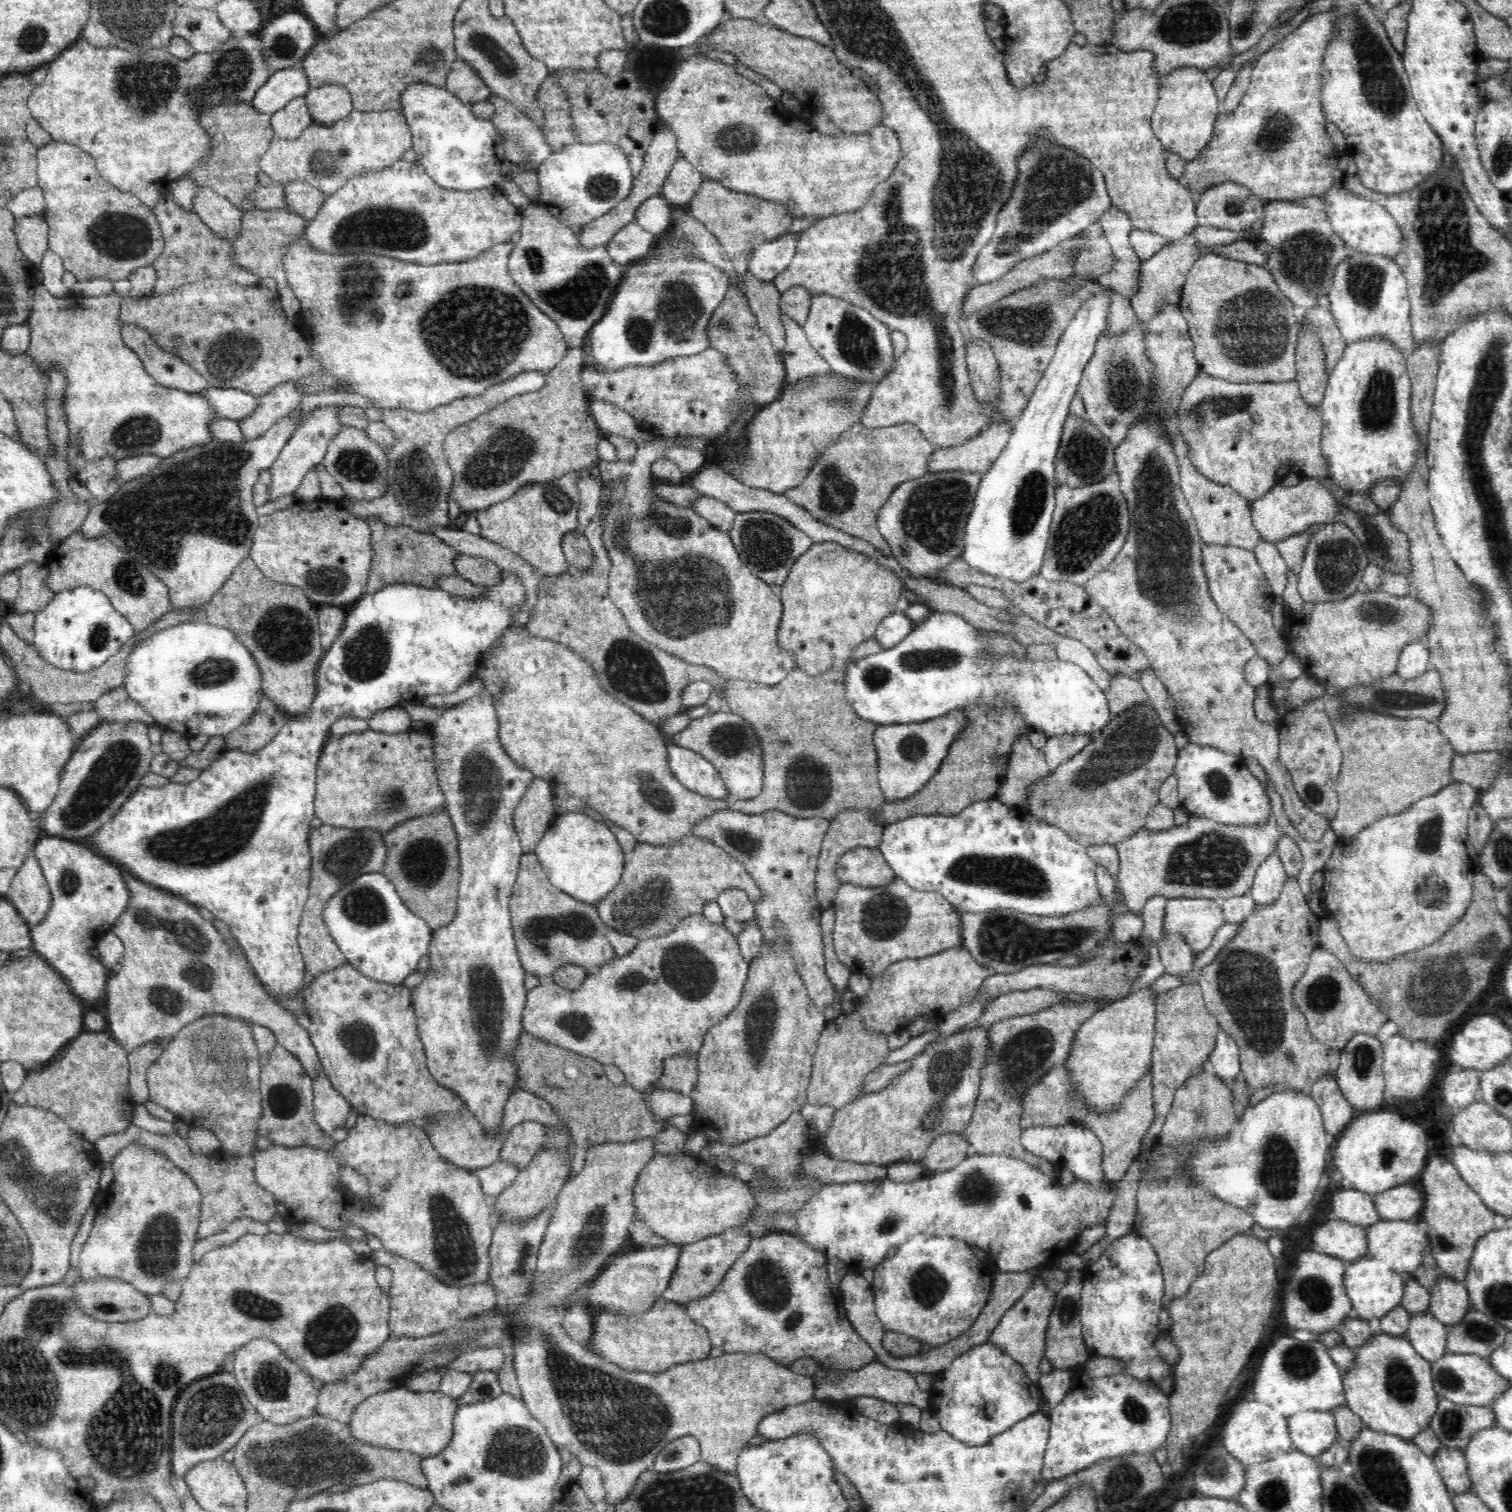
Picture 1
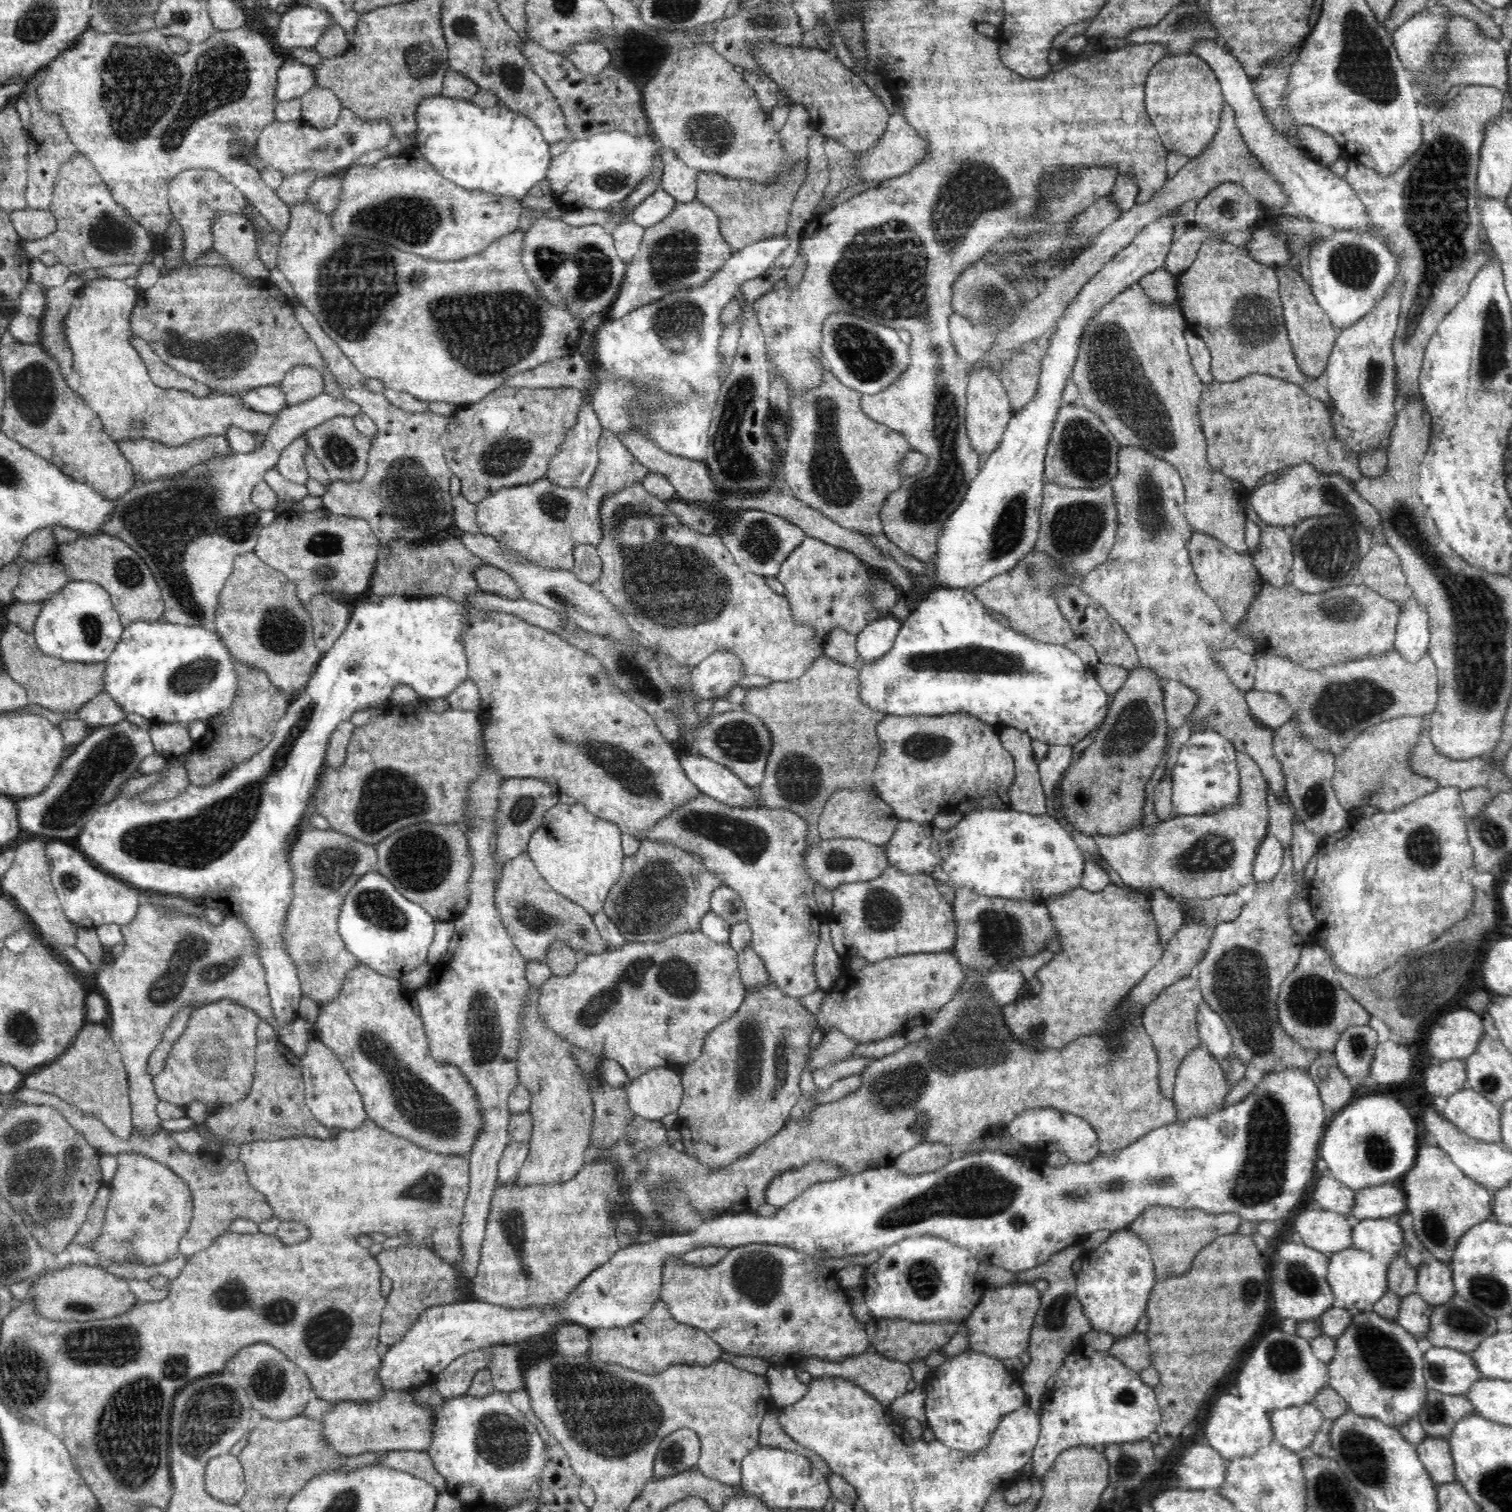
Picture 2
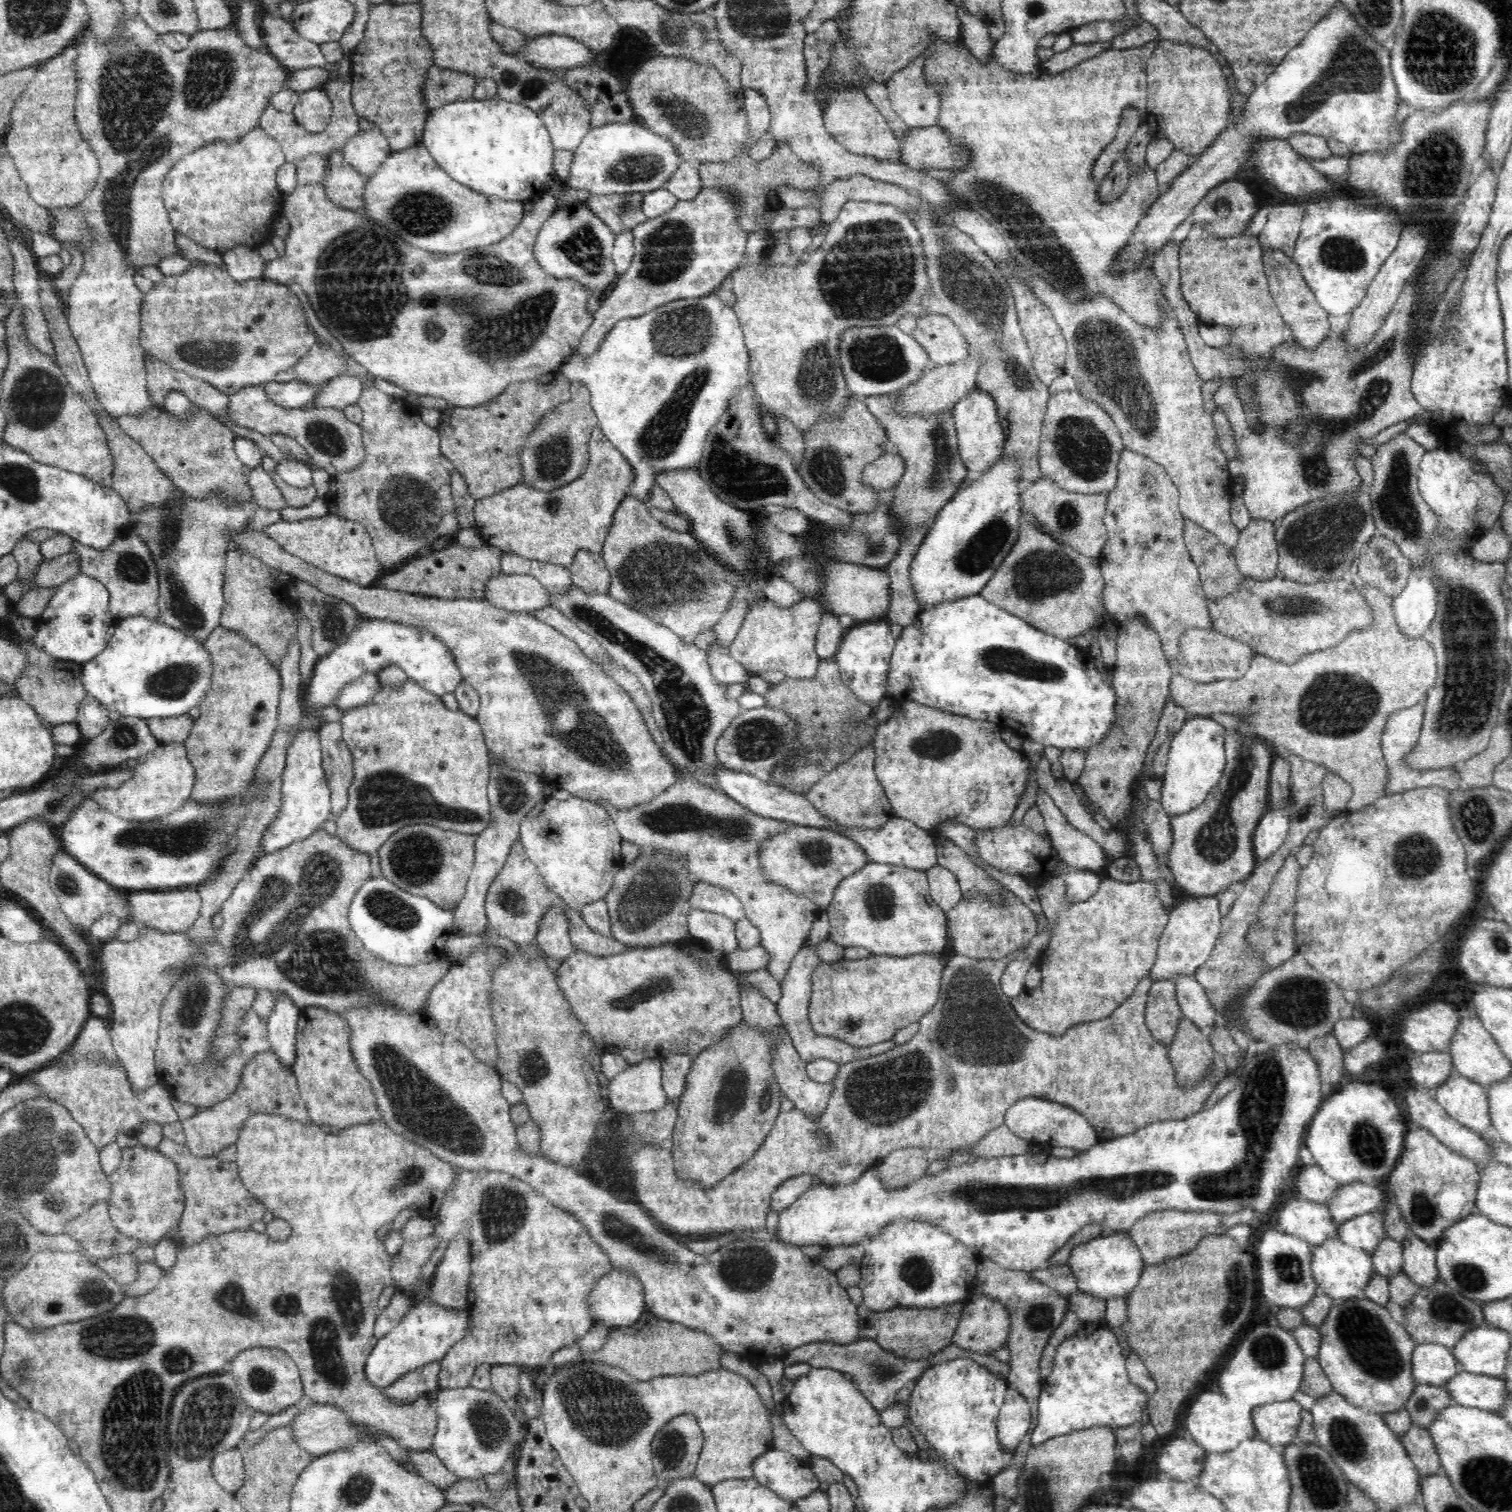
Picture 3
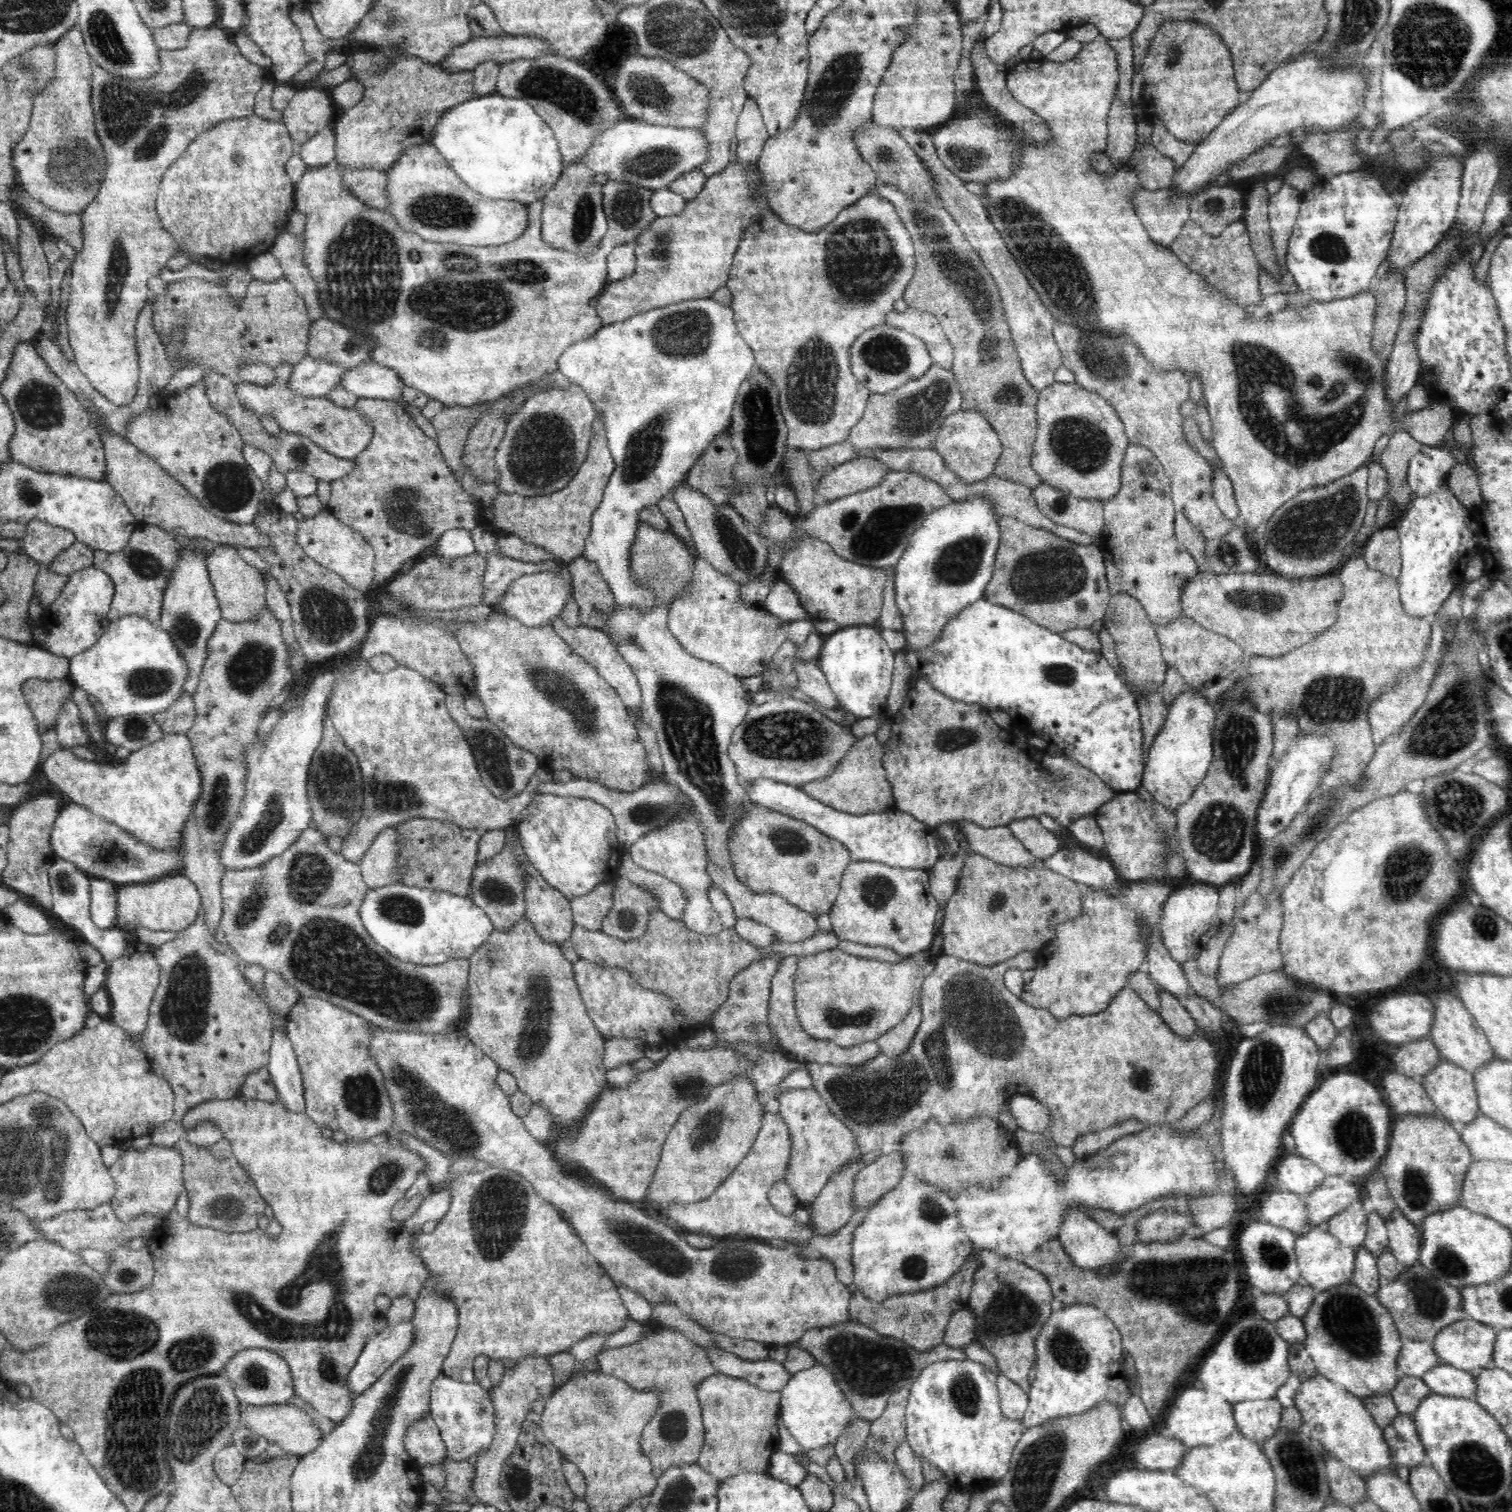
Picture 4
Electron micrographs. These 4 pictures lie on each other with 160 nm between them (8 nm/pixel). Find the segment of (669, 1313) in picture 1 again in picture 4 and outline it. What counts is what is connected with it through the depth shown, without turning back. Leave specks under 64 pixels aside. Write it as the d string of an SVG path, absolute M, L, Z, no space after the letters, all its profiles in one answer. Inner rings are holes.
M651 1318L643 1323L630 1319L620 1330L608 1336L597 1354L597 1360L589 1368L578 1368L580 1374L588 1372L601 1372L620 1378L640 1391L656 1391L660 1393L660 1408L652 1416L652 1420L642 1430L642 1453L651 1460L653 1475L660 1478L664 1471L672 1466L690 1466L696 1463L702 1454L705 1443L705 1426L703 1425L703 1414L697 1397L697 1386L709 1376L717 1373L708 1353L693 1339L689 1339L679 1330L662 1325Z

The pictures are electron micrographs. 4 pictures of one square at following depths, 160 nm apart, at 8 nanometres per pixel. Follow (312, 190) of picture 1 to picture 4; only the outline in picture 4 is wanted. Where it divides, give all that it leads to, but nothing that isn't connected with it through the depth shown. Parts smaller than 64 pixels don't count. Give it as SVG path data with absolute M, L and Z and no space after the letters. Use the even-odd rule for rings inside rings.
M343 168L343 185L364 205L377 210L388 210L388 195L386 195L386 185L388 172L374 169L352 170Z

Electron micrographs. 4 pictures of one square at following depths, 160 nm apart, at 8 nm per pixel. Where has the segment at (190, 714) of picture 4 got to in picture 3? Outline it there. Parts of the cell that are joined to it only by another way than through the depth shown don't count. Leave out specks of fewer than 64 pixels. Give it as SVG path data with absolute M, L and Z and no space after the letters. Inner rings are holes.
M182 714L168 718L147 718L146 722L159 745L185 745L195 721L189 714Z

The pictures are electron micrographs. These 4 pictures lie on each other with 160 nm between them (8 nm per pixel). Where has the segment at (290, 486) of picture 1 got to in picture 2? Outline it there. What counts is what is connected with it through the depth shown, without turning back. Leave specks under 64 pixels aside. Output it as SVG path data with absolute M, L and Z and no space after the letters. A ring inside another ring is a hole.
M298 437L282 450L275 467L286 480L296 484L307 484L309 474L304 462L304 454L309 449L306 437Z

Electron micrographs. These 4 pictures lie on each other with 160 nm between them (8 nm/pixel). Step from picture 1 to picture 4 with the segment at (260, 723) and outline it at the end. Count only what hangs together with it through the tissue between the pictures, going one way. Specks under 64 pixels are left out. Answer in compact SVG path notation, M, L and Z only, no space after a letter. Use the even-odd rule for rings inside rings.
M267 606L259 618L252 621L230 623L222 618L212 638L207 642L208 658L200 674L196 693L192 696L197 715L194 726L186 734L191 740L203 787L183 828L182 874L186 875L198 888L201 908L204 909L204 921L208 929L215 934L215 929L222 926L221 882L227 871L224 863L220 861L220 846L224 846L228 830L232 828L232 822L238 818L240 802L244 798L246 774L248 774L246 763L244 763L245 751L255 742L258 726L268 706L274 703L272 700L282 693L288 684L292 684L294 673L288 664L288 659L292 655L288 647L284 645L280 621L270 613Z

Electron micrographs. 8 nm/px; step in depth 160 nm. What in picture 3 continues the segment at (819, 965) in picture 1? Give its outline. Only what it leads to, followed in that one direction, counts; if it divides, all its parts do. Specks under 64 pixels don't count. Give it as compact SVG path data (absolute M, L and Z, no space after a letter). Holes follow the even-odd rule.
M681 779L668 790L664 790L660 796L652 798L652 802L632 806L630 810L616 810L611 804L604 800L591 800L602 805L606 812L613 818L616 828L622 840L638 845L641 848L653 847L658 849L672 850L687 862L692 879L701 882L708 882L713 886L733 892L744 907L745 917L760 931L760 945L769 954L767 971L780 983L794 957L802 944L806 942L814 920L820 914L820 908L816 903L804 895L798 895L788 888L783 888L767 882L766 877L760 873L760 846L772 836L772 834L782 834L788 830L792 823L780 821L774 818L764 818L759 814L754 814L751 810L744 808L741 804L734 802L729 796L715 787L707 787L702 783L692 782L692 780Z

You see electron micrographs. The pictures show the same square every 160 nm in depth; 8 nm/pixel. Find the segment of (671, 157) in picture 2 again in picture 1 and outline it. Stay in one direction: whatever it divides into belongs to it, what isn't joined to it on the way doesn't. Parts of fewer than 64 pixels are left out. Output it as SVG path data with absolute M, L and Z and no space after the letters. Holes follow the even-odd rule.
M680 155L664 181L662 194L671 205L688 207L703 181L703 175Z

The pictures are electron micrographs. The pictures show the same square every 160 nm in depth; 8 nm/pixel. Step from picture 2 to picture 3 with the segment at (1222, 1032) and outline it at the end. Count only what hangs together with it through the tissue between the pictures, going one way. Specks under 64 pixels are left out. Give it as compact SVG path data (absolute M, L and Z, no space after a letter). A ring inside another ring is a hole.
M1178 974L1172 981L1176 983L1178 1005L1186 1019L1193 1022L1205 1034L1220 1023L1217 1010L1210 1002L1204 987L1194 976Z

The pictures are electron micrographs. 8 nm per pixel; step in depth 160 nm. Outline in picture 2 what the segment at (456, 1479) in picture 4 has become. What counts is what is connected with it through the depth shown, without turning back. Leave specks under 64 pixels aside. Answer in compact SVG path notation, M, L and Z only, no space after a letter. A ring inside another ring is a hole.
M385 1451L385 1455L381 1457L381 1461L378 1463L394 1470L402 1470L416 1478L424 1479L440 1492L445 1491L446 1479L434 1468L428 1451Z

